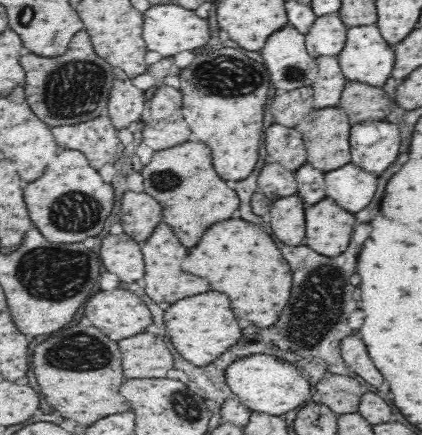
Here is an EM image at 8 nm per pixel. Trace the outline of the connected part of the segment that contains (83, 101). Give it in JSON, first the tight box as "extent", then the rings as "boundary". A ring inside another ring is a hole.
{"extent":[20,31,114,127],"boundary":[[[78,31],[70,43],[70,49],[60,57],[49,58],[26,53],[20,59],[26,71],[26,99],[32,111],[44,123],[52,127],[74,125],[106,116],[106,103],[114,80],[114,69],[96,55],[86,31]]]}

